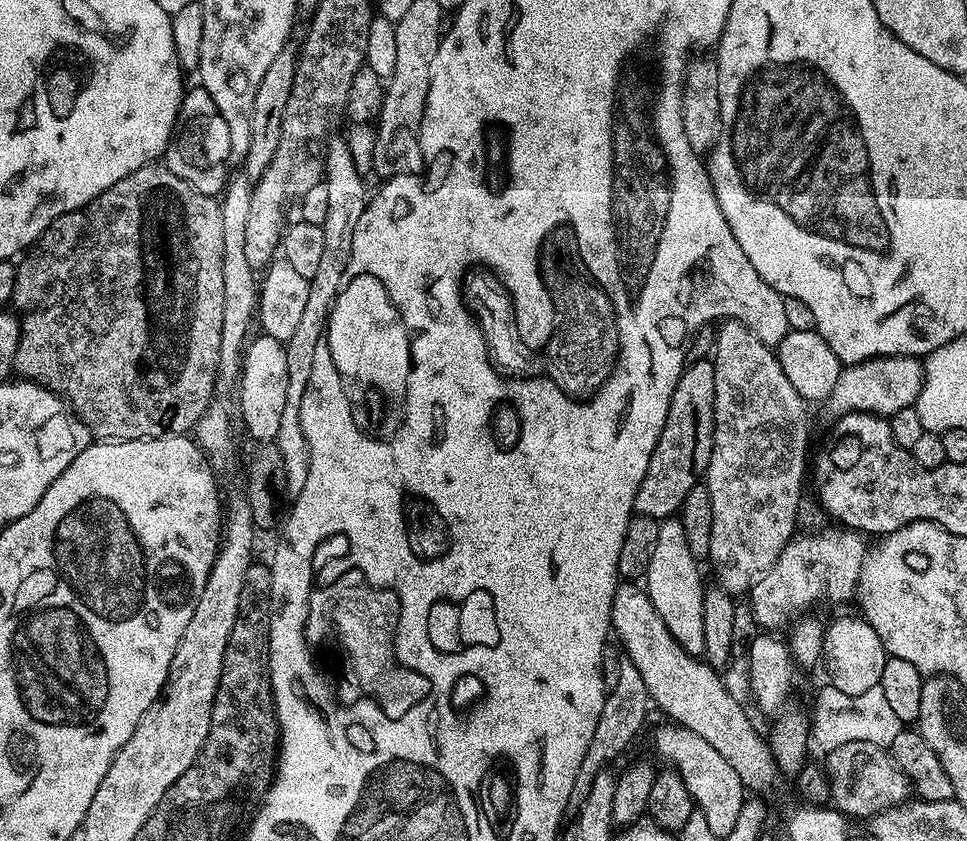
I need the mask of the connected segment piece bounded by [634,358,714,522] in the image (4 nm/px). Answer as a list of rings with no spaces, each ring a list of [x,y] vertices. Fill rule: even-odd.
[[[696,360],[685,367],[678,378],[678,386],[670,398],[670,410],[666,414],[666,426],[662,426],[662,434],[658,438],[658,446],[654,446],[650,466],[646,468],[646,478],[642,478],[642,486],[638,486],[638,494],[634,498],[634,509],[641,516],[649,516],[658,521],[675,517],[684,507],[684,499],[692,488],[697,487],[705,479],[710,462],[710,454],[714,450],[714,366],[712,360]]]

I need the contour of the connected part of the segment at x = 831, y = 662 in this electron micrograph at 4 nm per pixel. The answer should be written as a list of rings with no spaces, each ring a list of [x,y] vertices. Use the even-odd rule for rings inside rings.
[[[840,616],[832,625],[823,629],[823,667],[828,667],[831,687],[842,690],[842,694],[862,694],[865,690],[880,687],[882,670],[888,661],[888,651],[882,638],[868,621],[856,616]]]

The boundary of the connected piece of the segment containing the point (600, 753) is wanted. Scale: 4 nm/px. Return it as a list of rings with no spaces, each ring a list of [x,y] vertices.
[[[631,662],[616,672],[616,685],[611,685],[610,691],[605,695],[602,714],[598,718],[598,726],[594,726],[594,738],[590,738],[590,746],[586,750],[586,758],[582,758],[582,766],[578,768],[578,778],[574,782],[572,799],[583,801],[590,792],[591,784],[598,773],[611,765],[636,740],[636,735],[644,728],[644,719],[650,709],[650,697],[646,690],[646,682],[642,682],[642,674],[638,674],[638,666]]]

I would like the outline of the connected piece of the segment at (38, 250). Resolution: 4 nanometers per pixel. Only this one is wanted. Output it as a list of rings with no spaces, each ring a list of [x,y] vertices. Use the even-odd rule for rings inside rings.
[[[159,163],[143,164],[138,170],[126,174],[126,178],[114,182],[110,190],[98,194],[98,198],[94,198],[86,206],[62,214],[36,239],[35,244],[27,249],[26,255],[16,264],[11,307],[20,317],[20,341],[12,367],[17,377],[35,380],[37,384],[64,397],[73,413],[81,421],[84,419],[100,435],[97,437],[105,441],[162,440],[166,436],[185,435],[195,429],[216,396],[218,350],[222,346],[222,297],[220,200],[194,190],[194,186],[182,182],[182,178],[178,178]]]

